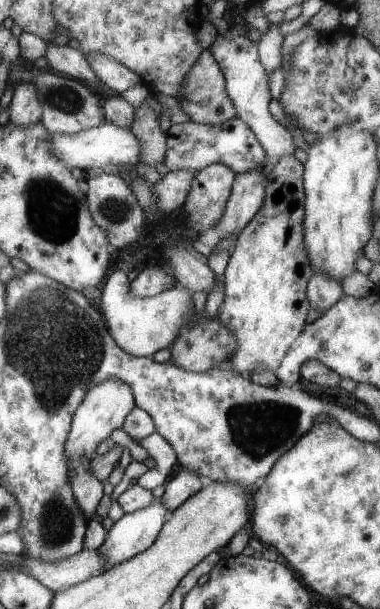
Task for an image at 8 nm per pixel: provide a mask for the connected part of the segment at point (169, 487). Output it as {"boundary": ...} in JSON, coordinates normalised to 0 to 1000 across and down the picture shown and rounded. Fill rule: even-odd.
{"boundary":[[[487,767],[466,772],[466,778],[447,790],[432,793],[432,808],[408,818],[416,826],[437,831],[447,842],[461,837],[489,818],[513,811],[542,793],[555,791],[545,783],[526,783]]]}

